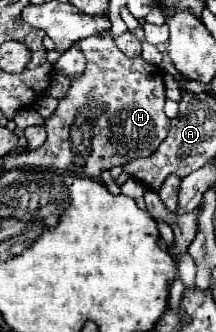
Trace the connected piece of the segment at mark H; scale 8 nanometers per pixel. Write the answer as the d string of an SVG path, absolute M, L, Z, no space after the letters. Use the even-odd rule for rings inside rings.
M88 37L78 45L86 55L84 73L72 77L66 97L44 121L48 131L44 145L18 157L22 159L20 167L32 165L98 179L104 169L152 155L166 139L170 119L164 115L166 95L160 67L146 63L142 57L126 57L112 39ZM98 61L106 69L98 69Z

